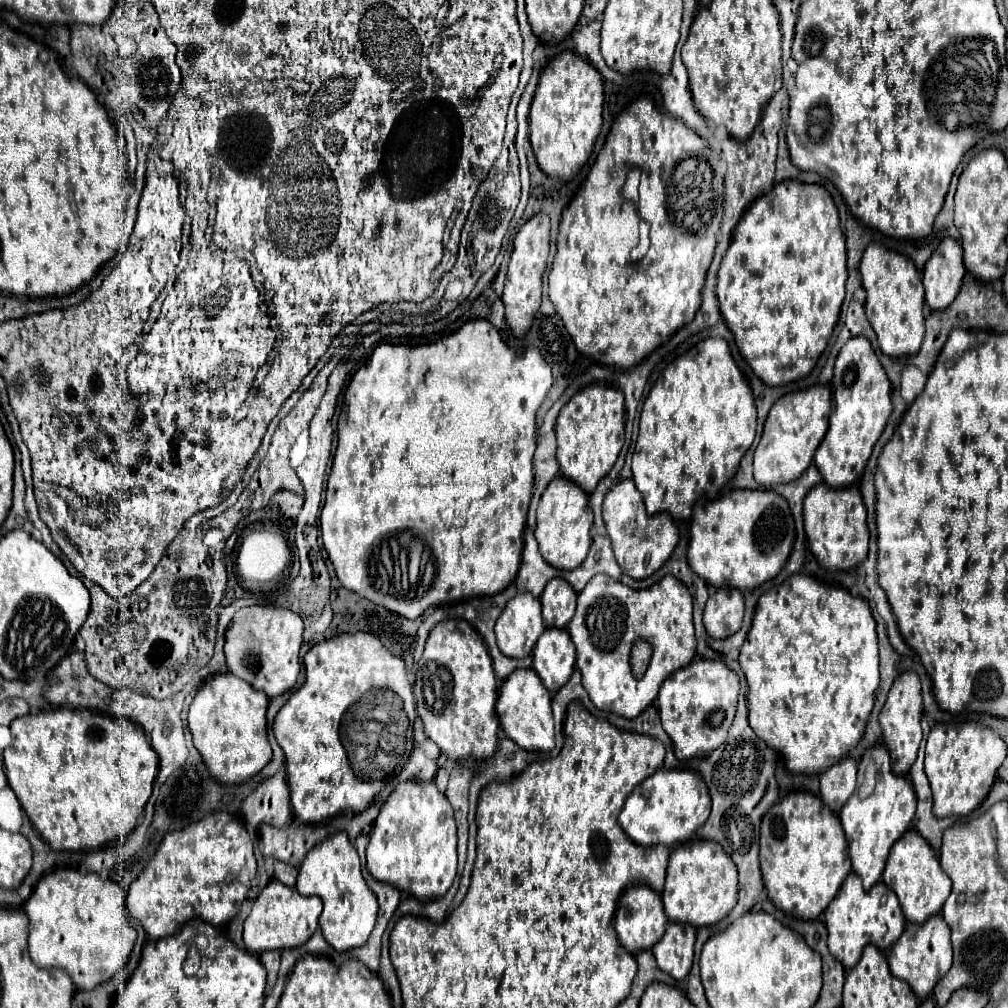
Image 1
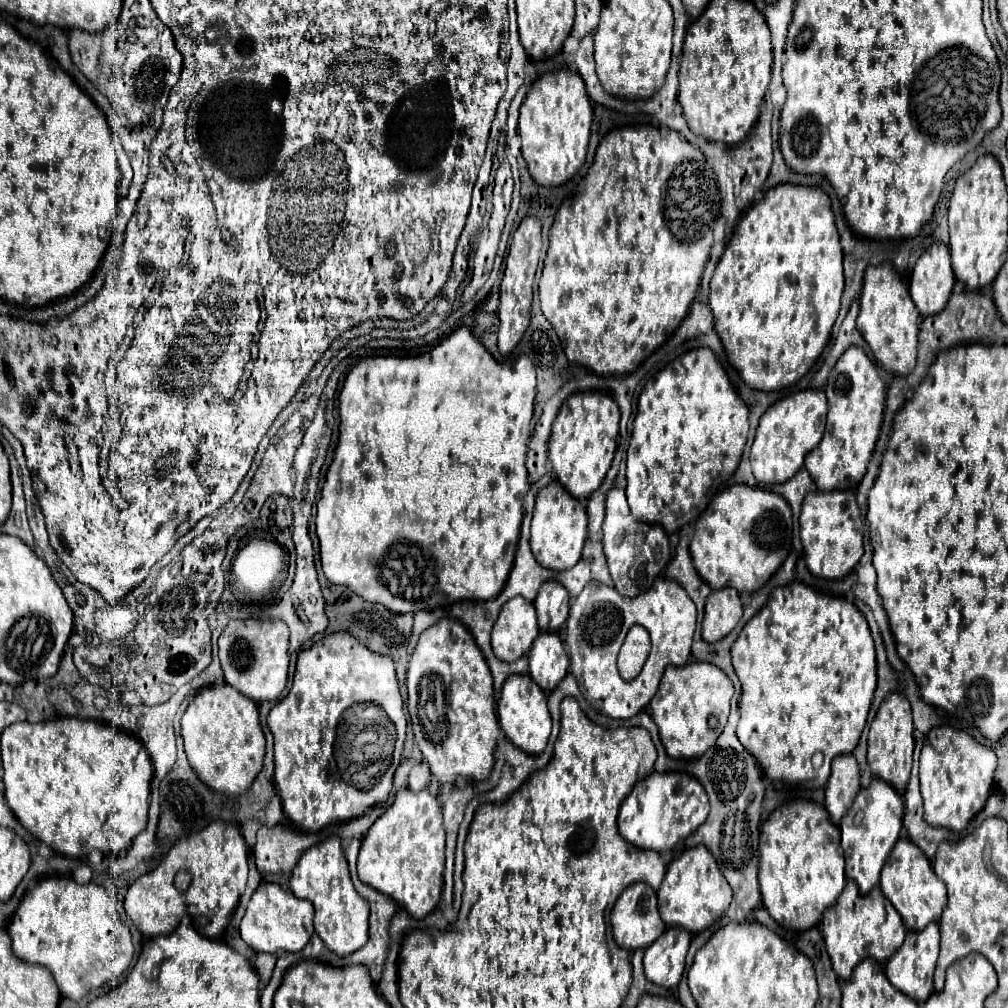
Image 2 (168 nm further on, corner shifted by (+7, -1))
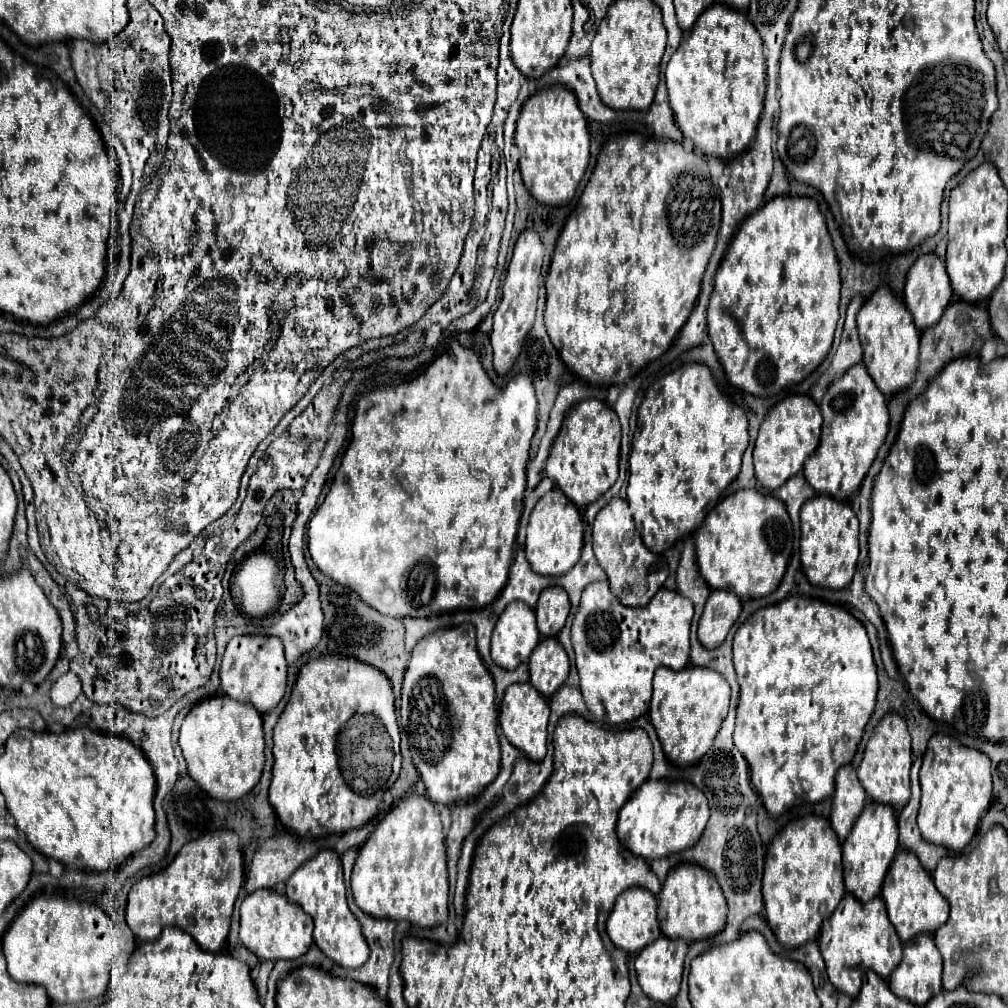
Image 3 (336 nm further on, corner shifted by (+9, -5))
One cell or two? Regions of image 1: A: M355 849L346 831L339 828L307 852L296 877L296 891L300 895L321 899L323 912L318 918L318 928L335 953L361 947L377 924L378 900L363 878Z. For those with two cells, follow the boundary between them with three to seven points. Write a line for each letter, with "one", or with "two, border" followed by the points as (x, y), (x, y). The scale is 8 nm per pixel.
A: one

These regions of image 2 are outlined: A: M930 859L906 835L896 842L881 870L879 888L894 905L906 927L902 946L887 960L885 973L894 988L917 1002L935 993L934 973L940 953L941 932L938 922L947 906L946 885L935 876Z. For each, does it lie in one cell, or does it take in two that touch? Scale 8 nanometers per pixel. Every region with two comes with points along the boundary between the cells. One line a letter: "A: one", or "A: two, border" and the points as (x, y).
A: two, border (937, 923), (932, 921), (922, 929), (907, 931)

